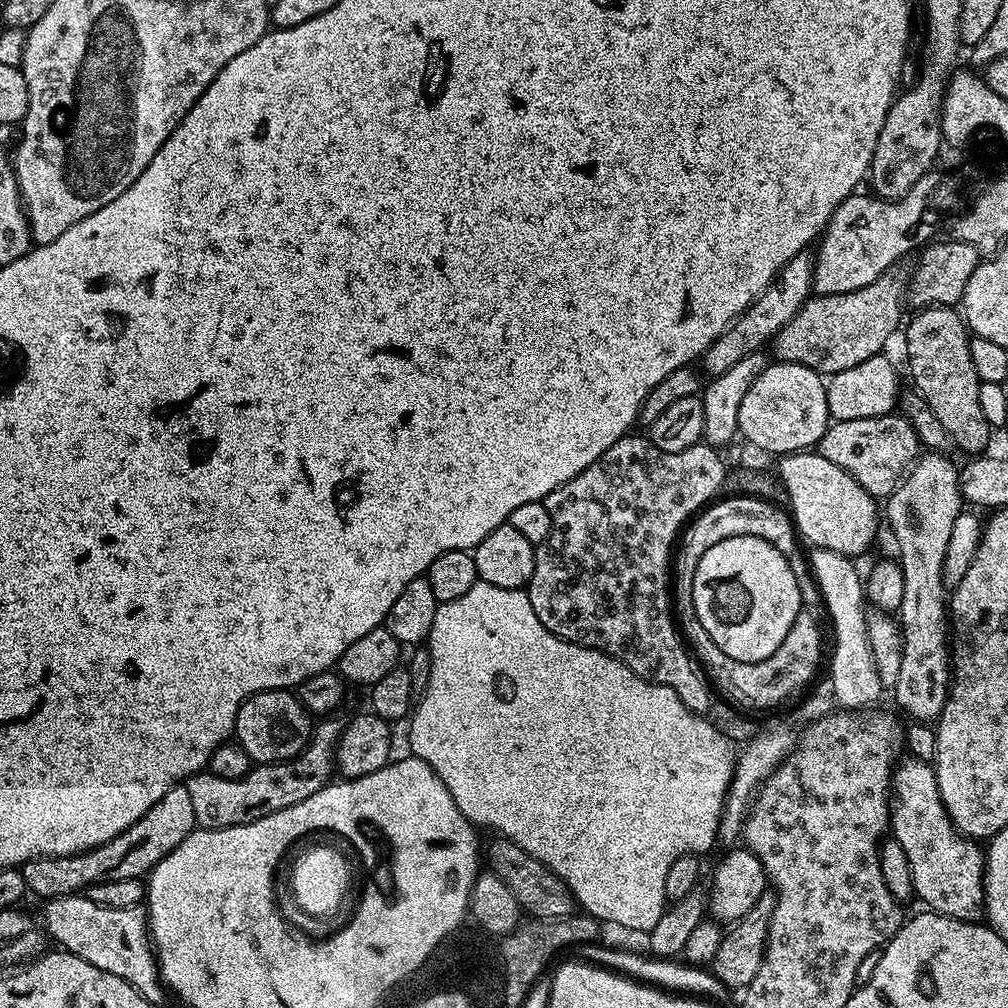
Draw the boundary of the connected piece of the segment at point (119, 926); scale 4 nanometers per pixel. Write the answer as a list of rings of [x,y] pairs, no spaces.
[[[87,895],[63,896],[47,901],[44,907],[42,927],[49,937],[57,940],[65,952],[74,954],[98,970],[106,970],[134,986],[156,1006],[166,997],[166,989],[160,978],[160,969],[148,931],[148,918],[143,907],[130,910],[110,910],[88,900]]]

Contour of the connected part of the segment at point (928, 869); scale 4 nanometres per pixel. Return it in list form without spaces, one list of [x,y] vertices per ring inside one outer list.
[[[901,759],[892,773],[892,792],[890,836],[906,850],[906,858],[910,858],[915,899],[940,916],[979,921],[985,915],[985,849],[954,826],[938,790],[935,767],[926,760]]]

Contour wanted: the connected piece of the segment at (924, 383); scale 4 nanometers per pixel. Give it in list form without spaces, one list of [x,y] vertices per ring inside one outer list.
[[[924,306],[903,329],[904,344],[908,347],[908,372],[912,375],[915,391],[923,396],[926,406],[942,422],[949,441],[968,454],[985,451],[994,429],[982,414],[978,402],[980,379],[970,358],[970,333],[963,315],[952,306]]]

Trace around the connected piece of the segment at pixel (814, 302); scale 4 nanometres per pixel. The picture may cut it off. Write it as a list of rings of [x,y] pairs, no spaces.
[[[900,266],[887,268],[873,284],[850,294],[813,295],[776,336],[775,359],[831,374],[850,370],[850,366],[858,366],[858,362],[866,362],[866,358],[881,355],[896,327],[897,332],[901,327],[900,315],[904,312],[910,279],[909,273],[902,269]]]

